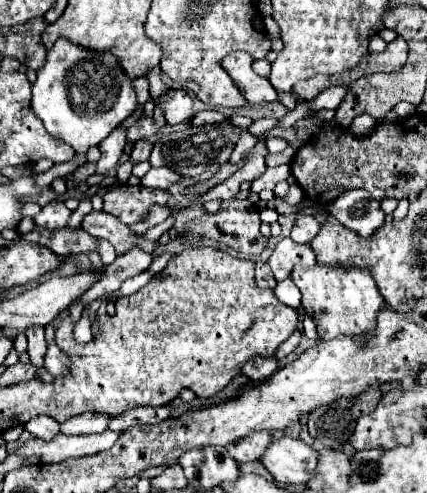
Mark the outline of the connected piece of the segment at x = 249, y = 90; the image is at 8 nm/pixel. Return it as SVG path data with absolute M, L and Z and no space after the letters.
M236 51L236 53L228 53L228 57L224 57L224 61L220 63L224 65L224 71L234 79L236 87L246 97L246 101L250 103L278 101L276 89L270 85L270 81L252 71L252 61L254 59L250 53Z

